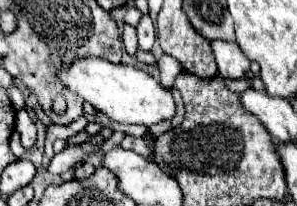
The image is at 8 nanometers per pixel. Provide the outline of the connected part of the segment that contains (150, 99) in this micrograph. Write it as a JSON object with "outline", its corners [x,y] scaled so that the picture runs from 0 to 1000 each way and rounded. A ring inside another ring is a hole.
{"outline":[[[286,282],[212,330],[199,388],[286,495],[306,495],[333,544],[414,602],[481,602],[515,612],[589,563],[589,485],[569,437],[556,437],[515,369],[488,340],[428,311],[374,311],[340,282]]]}

